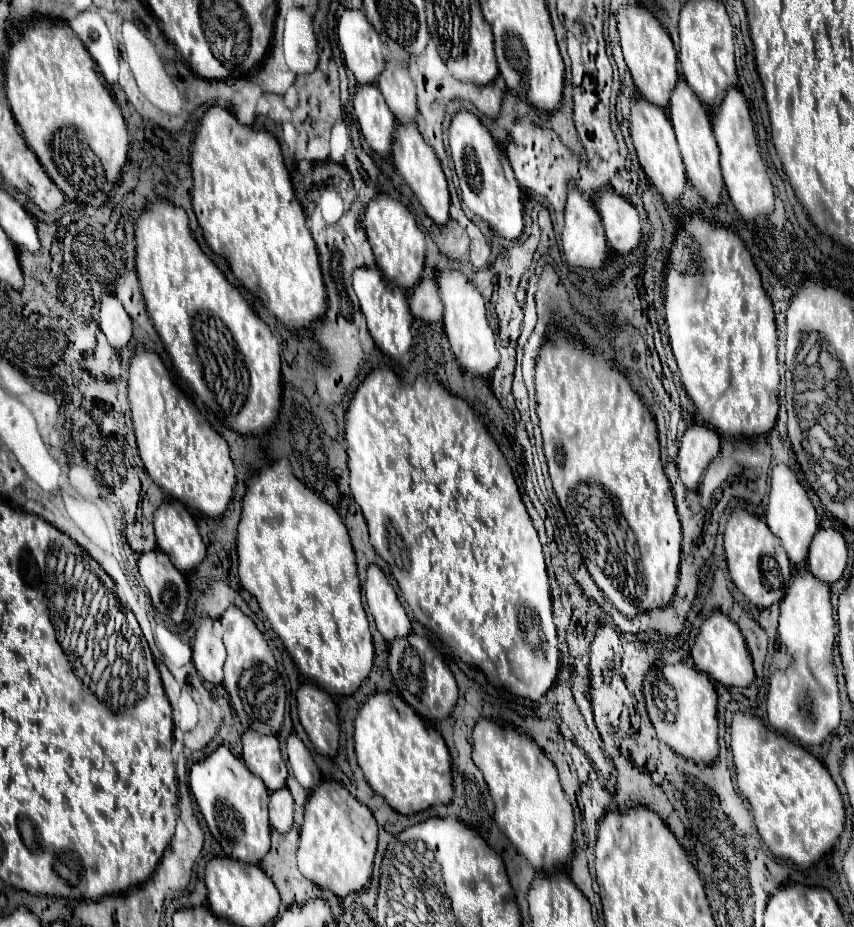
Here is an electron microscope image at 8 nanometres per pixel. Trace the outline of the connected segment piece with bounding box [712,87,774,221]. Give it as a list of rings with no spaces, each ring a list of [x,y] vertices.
[[[732,87],[724,97],[724,103],[714,111],[712,129],[720,147],[720,167],[724,175],[724,183],[728,195],[744,221],[754,221],[760,215],[768,215],[774,211],[774,187],[770,183],[766,161],[760,157],[758,141],[754,135],[754,125],[750,119],[748,103],[744,95]]]

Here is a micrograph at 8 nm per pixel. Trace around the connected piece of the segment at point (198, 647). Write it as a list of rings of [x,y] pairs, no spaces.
[[[210,617],[200,619],[200,627],[192,641],[192,651],[194,667],[202,675],[202,679],[214,685],[222,683],[222,665],[226,659],[226,649]]]

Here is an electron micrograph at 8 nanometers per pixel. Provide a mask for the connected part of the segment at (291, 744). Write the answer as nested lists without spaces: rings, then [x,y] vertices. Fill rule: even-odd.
[[[298,735],[288,737],[286,753],[288,753],[288,761],[290,761],[290,767],[294,771],[296,781],[306,791],[312,791],[322,781],[322,775],[320,775],[320,771],[318,771],[318,767],[314,763],[310,751],[306,749],[306,745],[300,741]]]

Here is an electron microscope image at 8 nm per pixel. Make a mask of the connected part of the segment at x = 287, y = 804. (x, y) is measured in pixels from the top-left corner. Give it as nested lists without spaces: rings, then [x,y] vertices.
[[[286,787],[274,791],[270,795],[268,809],[270,809],[272,829],[276,829],[278,833],[286,833],[294,823],[294,801],[292,801],[290,791]]]

